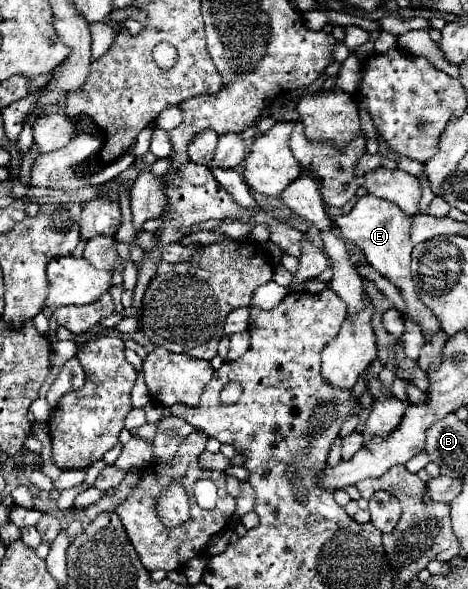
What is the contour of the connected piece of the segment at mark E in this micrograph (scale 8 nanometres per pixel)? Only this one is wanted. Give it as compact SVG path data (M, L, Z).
M363 195L355 207L349 211L349 215L339 215L335 217L335 225L341 231L343 239L349 239L353 245L357 245L369 265L379 271L379 275L383 275L385 279L389 279L391 283L395 283L395 287L399 287L399 293L403 295L403 301L407 303L407 317L415 319L415 323L419 323L423 327L423 337L425 341L433 339L439 333L439 321L435 321L435 315L423 307L413 279L411 279L411 251L413 251L413 243L411 243L411 215L399 211L399 207L395 207L395 203L379 199L375 195Z

